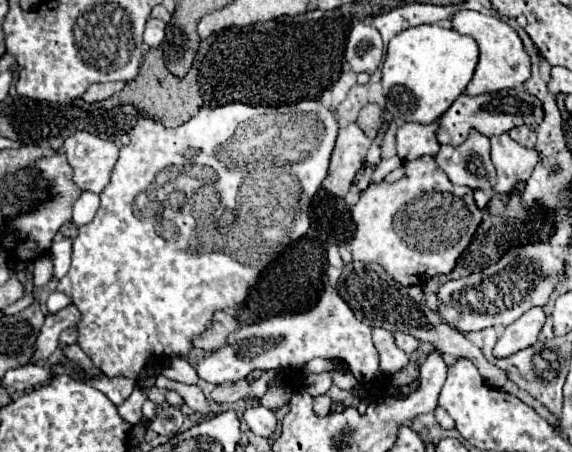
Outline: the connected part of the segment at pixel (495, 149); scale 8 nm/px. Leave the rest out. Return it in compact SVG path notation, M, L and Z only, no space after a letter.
M508 133L490 137L492 163L498 173L494 193L510 193L518 181L526 181L538 163L538 153L510 139Z

